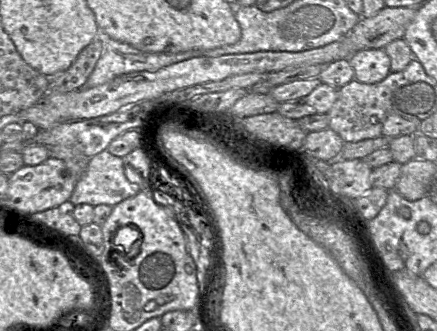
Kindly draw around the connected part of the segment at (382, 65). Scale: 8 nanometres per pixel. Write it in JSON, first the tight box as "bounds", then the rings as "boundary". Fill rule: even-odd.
{"bounds":[349,49,391,84],"boundary":[[[384,49],[358,51],[349,58],[355,79],[363,84],[377,84],[391,73],[391,62]]]}

